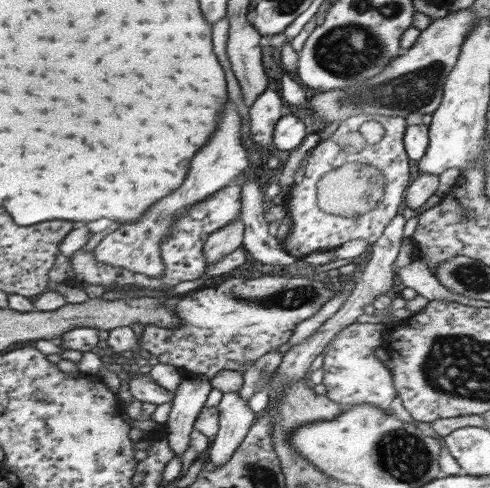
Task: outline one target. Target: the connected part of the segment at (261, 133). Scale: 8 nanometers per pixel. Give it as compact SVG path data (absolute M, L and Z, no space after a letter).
M267 89L249 107L250 134L256 146L263 148L274 144L277 123L286 113L283 100L282 93Z

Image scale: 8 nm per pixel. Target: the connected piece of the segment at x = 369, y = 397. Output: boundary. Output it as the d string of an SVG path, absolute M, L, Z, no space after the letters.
M355 321L326 344L321 352L325 353L322 363L324 375L320 382L325 386L324 397L345 406L371 404L379 410L391 412L389 405L395 398L396 392L390 370L375 357L375 353L373 354L375 348L381 347L385 333L385 321L376 324Z

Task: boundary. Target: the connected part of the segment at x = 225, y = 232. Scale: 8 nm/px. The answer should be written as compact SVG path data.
M239 218L211 234L204 249L207 264L219 262L224 256L234 253L244 244L245 233L246 224Z

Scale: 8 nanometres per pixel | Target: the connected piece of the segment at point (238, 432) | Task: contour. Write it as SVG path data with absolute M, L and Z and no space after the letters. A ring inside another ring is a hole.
M239 392L224 393L220 412L219 432L208 446L208 458L222 467L233 458L235 451L246 439L251 427L256 423L258 414L249 408L247 400Z

